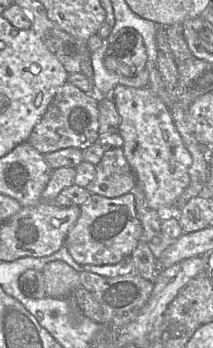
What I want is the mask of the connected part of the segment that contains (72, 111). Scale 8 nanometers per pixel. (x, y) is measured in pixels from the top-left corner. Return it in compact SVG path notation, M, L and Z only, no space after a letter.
M68 81L58 88L41 120L34 126L27 142L42 155L74 147L81 150L99 137L98 95L86 93Z

